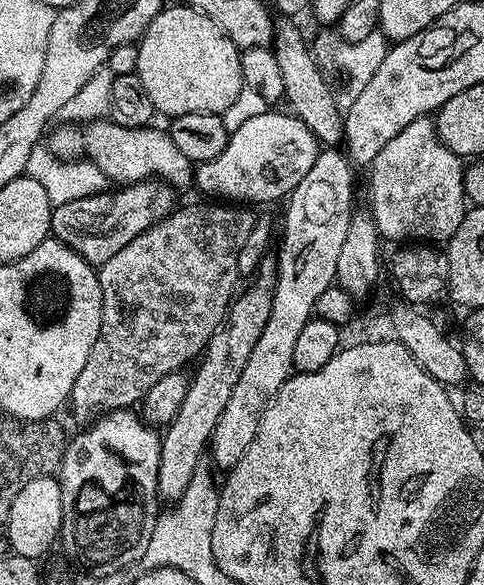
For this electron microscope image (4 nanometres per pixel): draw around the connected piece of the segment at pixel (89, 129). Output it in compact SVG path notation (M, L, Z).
M99 118L86 123L66 122L63 128L55 127L48 138L48 147L51 152L55 152L62 159L73 159L85 157L85 159L93 161L94 165L106 175L107 181L113 182L118 186L134 184L138 180L149 180L157 178L165 180L167 184L175 189L191 187L194 184L195 165L188 158L184 158L184 154L180 154L180 146L176 146L176 142L172 142L169 131L162 132L155 126L147 126L144 128L125 128L120 126L112 118Z

